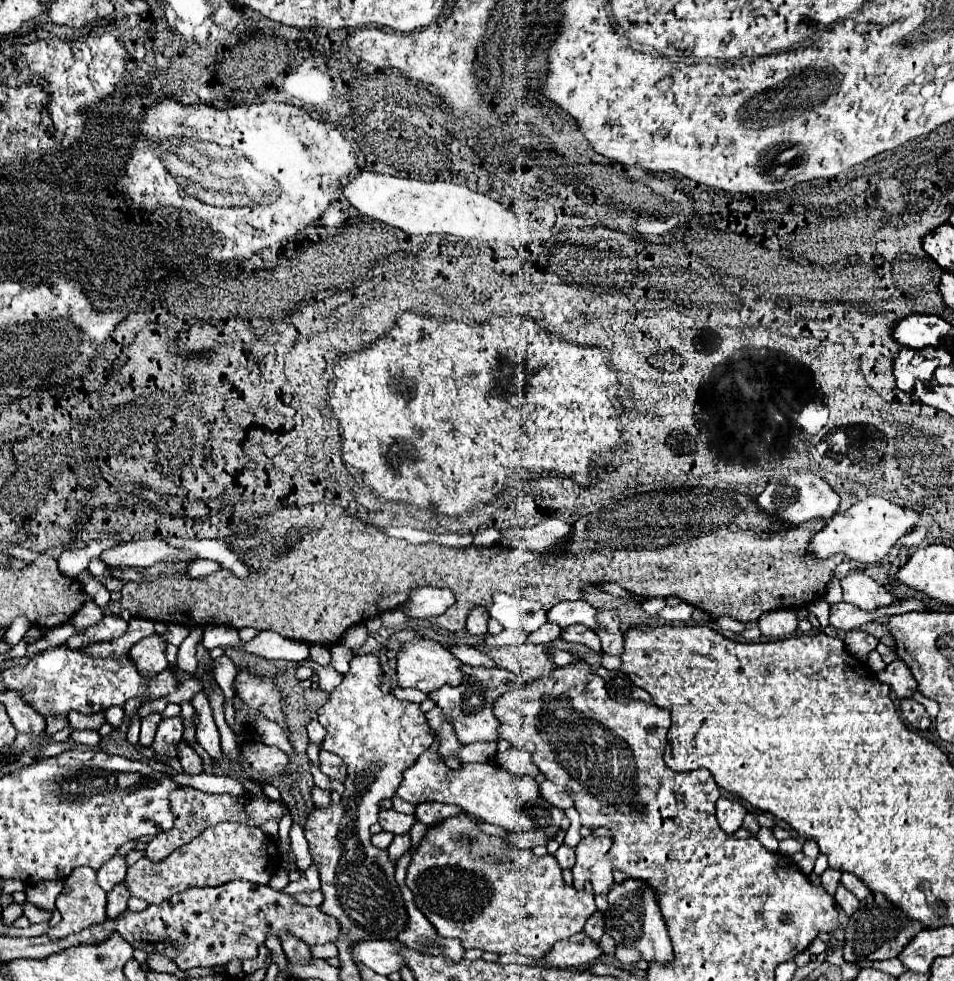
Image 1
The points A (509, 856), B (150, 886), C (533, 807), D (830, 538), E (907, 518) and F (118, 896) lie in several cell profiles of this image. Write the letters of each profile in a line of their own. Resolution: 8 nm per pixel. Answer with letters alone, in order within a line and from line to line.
A
B
C
D E
F

